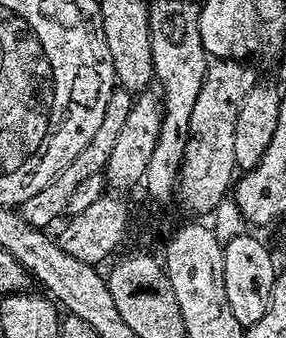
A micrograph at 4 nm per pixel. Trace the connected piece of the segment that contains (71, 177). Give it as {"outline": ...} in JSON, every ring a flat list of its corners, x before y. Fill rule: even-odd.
{"outline":[[120,88,110,89,109,99,107,100,107,108,103,112,103,121,99,124,95,136,91,136,91,144,87,144,87,148,83,148,83,152,79,152,79,156,75,156,75,160,71,160,71,164,67,164,67,168,59,171,52,180,43,188,39,188,39,192,35,192,35,196,31,196,31,200,21,203,19,212,23,216,23,220,31,223,33,226,49,228,49,225,65,214,67,199,82,180,87,180,87,176,95,176,104,171,107,164,107,156,111,156,111,148,115,144,115,136,119,136,119,128,123,128,123,120,127,118,130,104,132,102,130,91]]}

